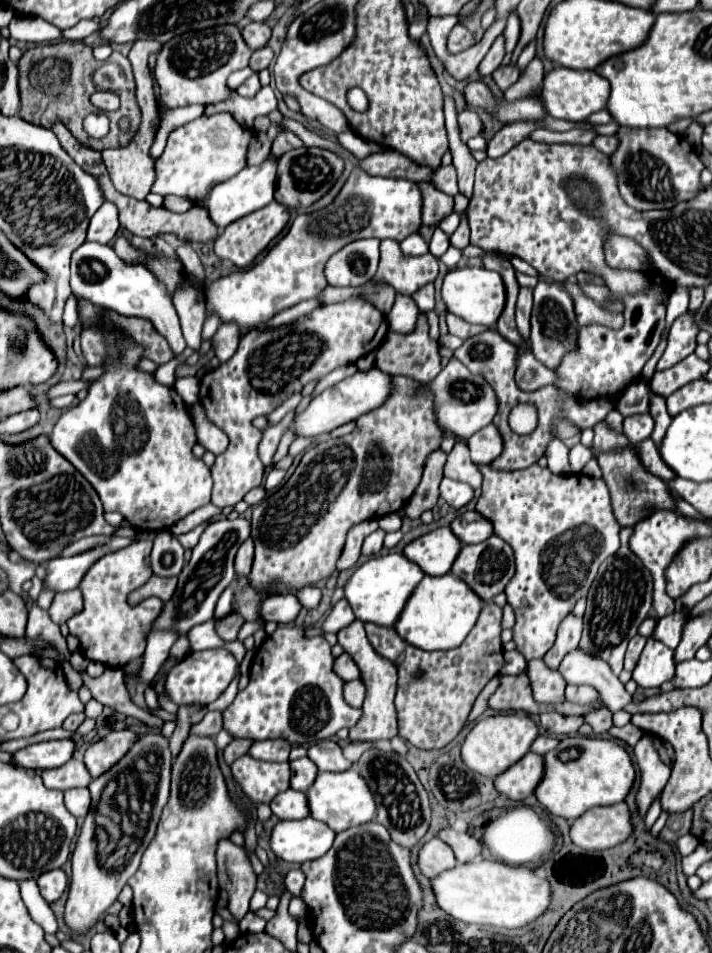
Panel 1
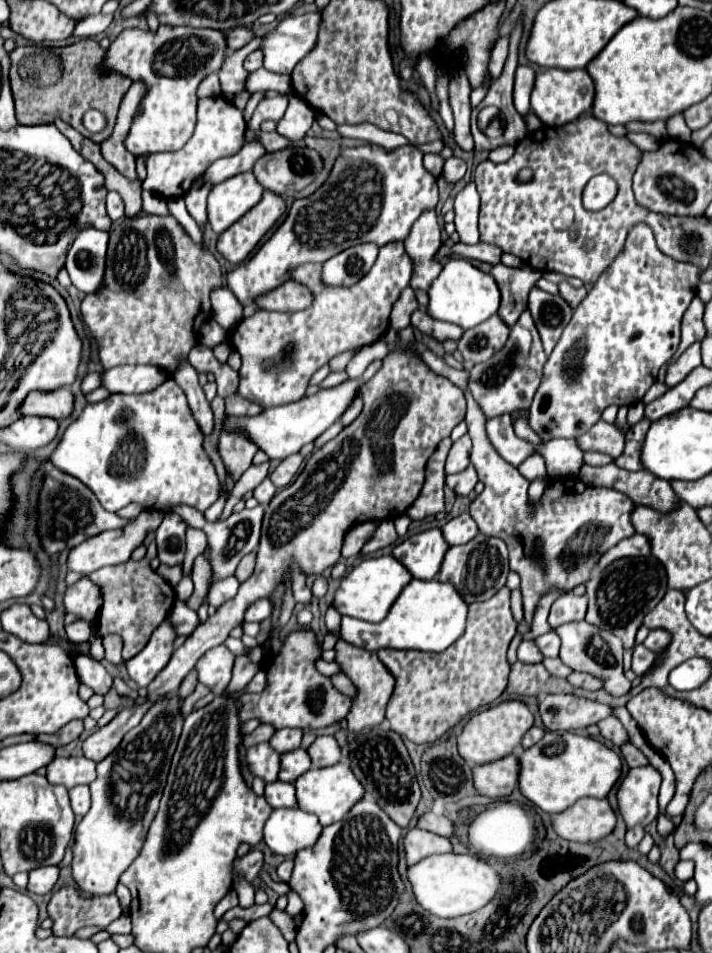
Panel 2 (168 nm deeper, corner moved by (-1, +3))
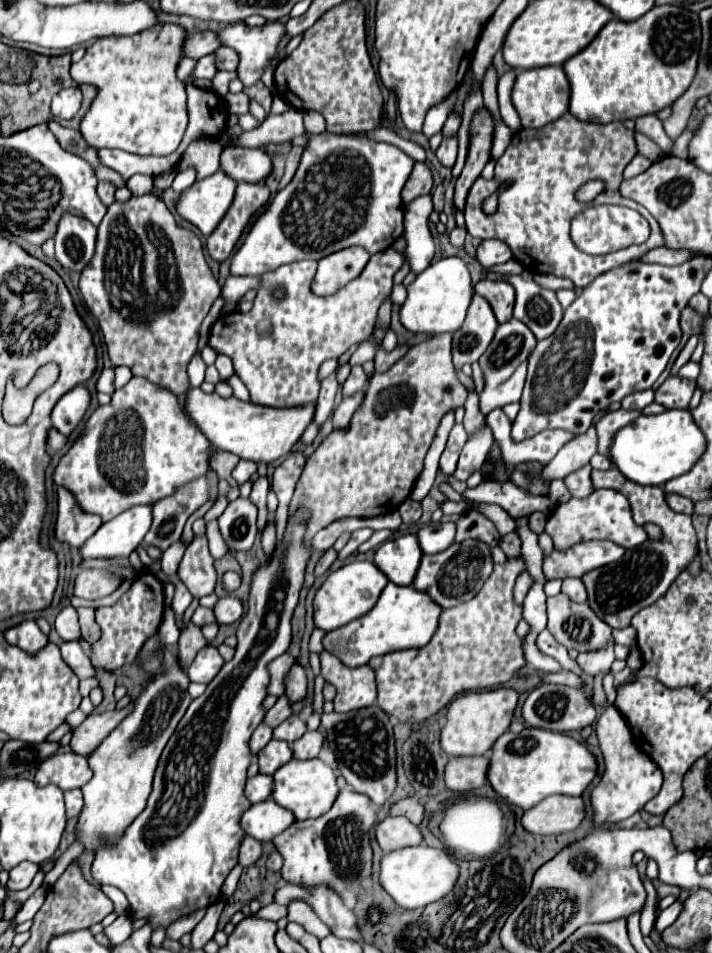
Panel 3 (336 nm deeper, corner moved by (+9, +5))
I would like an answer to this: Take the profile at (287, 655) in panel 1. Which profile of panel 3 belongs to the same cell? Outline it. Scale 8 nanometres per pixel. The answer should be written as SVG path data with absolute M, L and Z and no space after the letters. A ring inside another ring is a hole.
M295 665L289 675L287 675L287 699L291 703L299 701L299 699L305 699L305 693L307 693L307 677L305 677L305 671L301 665Z

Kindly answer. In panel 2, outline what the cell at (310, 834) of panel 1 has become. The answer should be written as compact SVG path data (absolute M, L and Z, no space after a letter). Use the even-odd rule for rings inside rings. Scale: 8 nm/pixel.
M299 807L273 809L265 823L263 839L273 853L293 857L299 849L315 845L321 831L319 819Z

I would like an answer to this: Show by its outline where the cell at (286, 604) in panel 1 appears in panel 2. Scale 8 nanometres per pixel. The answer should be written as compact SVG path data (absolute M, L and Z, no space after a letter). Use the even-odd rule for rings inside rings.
M259 599L259 601L255 601L255 603L247 609L245 621L261 623L261 621L265 621L267 617L271 617L271 613L273 613L273 603L271 603L269 599Z

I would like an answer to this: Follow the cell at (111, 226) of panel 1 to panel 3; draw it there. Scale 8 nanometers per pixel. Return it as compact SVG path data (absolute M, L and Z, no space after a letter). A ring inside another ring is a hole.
M99 183L97 193L99 193L99 197L101 197L101 201L103 201L105 205L111 205L111 203L115 201L115 197L113 197L115 189L117 189L117 187L113 187L113 183Z

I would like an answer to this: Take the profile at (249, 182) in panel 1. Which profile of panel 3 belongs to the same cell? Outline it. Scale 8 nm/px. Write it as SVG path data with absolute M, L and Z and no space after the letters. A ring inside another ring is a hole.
M219 169L211 177L205 177L183 191L175 203L175 209L183 219L193 223L205 237L209 237L227 213L235 197L235 187L237 181Z

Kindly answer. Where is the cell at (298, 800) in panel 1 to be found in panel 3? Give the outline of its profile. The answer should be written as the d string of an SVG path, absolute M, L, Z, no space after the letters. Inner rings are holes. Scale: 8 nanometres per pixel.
M257 773L255 777L247 779L247 785L245 785L245 797L247 797L251 803L259 803L259 801L269 799L271 791L273 791L273 779L271 779L269 775Z

